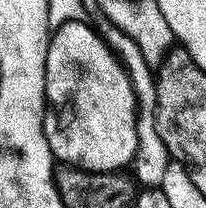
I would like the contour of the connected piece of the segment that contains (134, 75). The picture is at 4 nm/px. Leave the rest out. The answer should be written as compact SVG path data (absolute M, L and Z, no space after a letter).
M105 16L99 17L99 22L96 22L96 29L100 37L108 43L111 50L121 58L134 84L134 95L138 98L138 145L140 149L132 163L133 177L143 187L159 187L161 181L164 180L164 172L168 168L171 159L168 157L164 144L154 127L156 88L154 87L152 67L144 60L144 52L140 52L136 40L132 40L132 36L128 36L128 32L124 32L119 26L114 26Z

